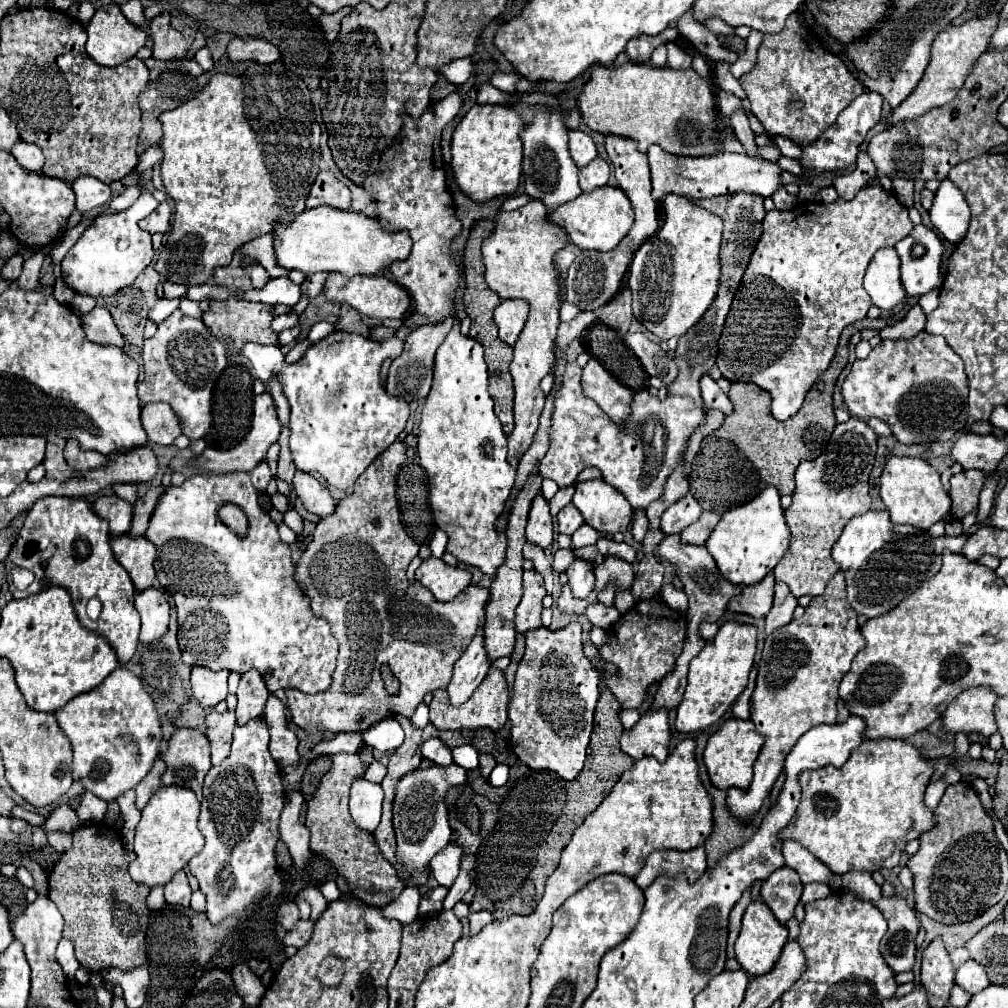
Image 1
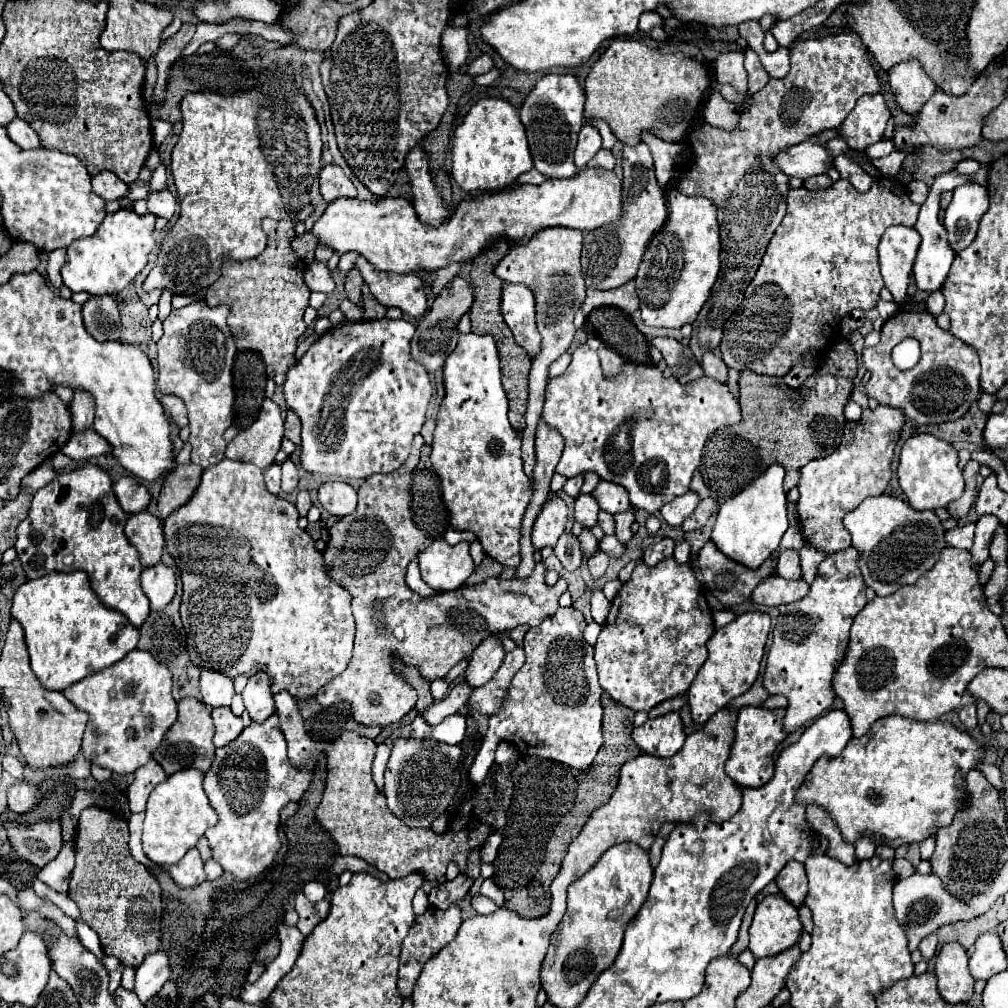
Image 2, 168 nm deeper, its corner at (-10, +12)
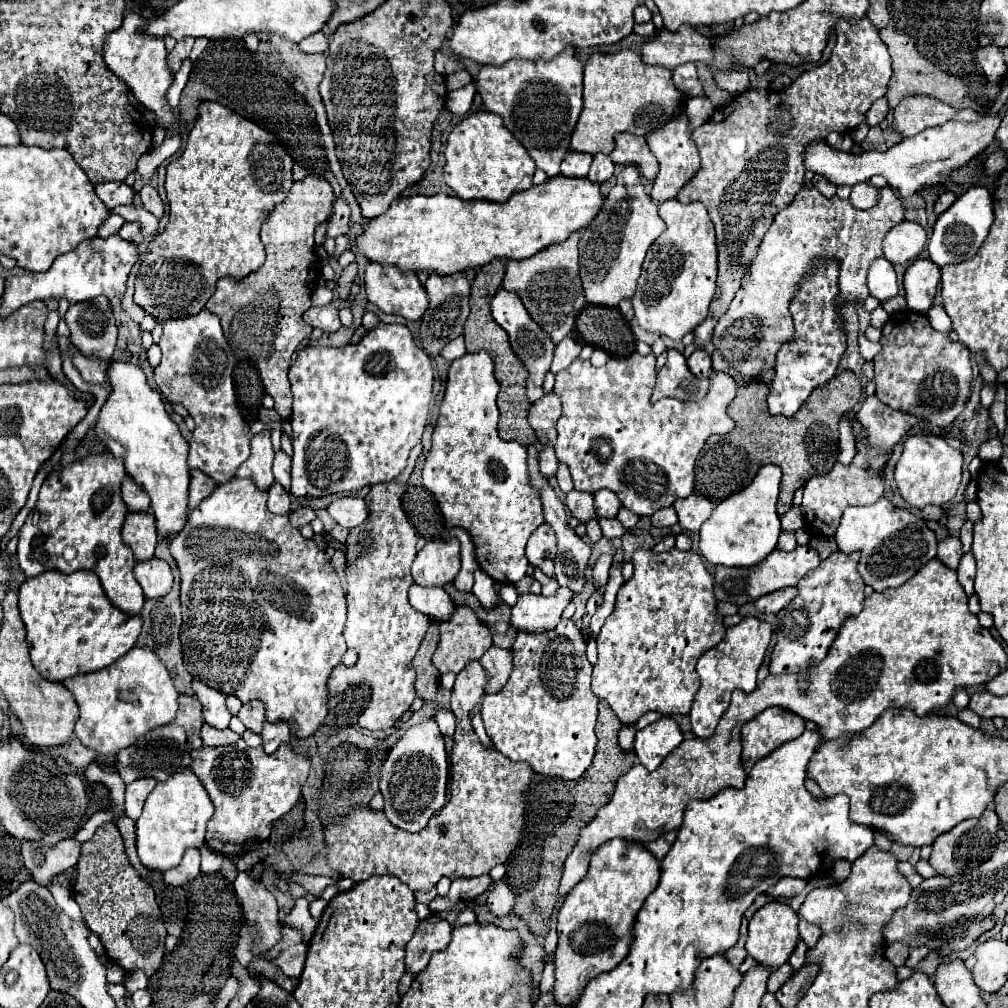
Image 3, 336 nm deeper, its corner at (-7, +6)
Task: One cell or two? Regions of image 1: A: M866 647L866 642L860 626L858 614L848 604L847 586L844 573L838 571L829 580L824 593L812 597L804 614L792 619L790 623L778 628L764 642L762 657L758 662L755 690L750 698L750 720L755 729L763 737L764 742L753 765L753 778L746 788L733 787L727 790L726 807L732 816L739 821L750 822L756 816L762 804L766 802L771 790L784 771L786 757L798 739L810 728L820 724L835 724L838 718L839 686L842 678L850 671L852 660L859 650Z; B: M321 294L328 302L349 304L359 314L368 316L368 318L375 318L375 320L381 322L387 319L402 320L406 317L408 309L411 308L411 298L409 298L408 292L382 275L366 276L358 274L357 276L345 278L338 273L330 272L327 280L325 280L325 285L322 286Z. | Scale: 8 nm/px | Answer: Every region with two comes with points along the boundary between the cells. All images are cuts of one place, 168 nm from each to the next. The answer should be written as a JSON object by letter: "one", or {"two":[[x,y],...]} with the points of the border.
{"A":"one","B":"one"}

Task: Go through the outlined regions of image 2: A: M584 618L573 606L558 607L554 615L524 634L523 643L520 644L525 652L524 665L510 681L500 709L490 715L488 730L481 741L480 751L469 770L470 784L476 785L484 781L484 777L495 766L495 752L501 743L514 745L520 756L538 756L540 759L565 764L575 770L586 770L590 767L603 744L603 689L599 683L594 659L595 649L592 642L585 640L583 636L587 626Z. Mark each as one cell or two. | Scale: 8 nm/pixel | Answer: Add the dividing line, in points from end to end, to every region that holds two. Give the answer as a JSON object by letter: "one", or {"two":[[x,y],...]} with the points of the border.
{"A":"one"}

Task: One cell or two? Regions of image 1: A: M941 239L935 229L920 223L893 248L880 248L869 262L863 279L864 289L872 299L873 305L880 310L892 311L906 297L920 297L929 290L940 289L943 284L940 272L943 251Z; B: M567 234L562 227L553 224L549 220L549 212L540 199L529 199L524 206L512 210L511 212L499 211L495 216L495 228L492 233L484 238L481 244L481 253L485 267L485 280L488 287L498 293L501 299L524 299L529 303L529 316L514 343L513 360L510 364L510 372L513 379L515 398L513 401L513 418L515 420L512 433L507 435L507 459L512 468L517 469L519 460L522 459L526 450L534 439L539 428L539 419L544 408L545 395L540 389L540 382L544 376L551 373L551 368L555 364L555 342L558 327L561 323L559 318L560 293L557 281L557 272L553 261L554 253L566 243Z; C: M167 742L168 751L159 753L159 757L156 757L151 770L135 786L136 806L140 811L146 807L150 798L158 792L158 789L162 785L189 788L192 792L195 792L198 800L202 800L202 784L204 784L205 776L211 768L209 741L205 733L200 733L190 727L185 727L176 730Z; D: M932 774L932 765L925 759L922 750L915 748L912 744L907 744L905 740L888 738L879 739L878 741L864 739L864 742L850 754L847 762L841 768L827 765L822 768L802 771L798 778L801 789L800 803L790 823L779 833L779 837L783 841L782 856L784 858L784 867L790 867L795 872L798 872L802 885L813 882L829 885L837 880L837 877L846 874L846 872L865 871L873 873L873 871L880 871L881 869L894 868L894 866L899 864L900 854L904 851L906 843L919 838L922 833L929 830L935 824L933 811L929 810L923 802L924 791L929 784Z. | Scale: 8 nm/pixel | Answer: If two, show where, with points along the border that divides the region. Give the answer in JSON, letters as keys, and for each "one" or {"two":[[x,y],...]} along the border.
{"A":{"two":[[894,247],[899,260],[900,283],[907,296]]},"B":"one","C":{"two":[[159,757],[166,766],[161,776],[163,784]]},"D":{"two":[[783,841],[785,839],[797,841],[836,877]]}}

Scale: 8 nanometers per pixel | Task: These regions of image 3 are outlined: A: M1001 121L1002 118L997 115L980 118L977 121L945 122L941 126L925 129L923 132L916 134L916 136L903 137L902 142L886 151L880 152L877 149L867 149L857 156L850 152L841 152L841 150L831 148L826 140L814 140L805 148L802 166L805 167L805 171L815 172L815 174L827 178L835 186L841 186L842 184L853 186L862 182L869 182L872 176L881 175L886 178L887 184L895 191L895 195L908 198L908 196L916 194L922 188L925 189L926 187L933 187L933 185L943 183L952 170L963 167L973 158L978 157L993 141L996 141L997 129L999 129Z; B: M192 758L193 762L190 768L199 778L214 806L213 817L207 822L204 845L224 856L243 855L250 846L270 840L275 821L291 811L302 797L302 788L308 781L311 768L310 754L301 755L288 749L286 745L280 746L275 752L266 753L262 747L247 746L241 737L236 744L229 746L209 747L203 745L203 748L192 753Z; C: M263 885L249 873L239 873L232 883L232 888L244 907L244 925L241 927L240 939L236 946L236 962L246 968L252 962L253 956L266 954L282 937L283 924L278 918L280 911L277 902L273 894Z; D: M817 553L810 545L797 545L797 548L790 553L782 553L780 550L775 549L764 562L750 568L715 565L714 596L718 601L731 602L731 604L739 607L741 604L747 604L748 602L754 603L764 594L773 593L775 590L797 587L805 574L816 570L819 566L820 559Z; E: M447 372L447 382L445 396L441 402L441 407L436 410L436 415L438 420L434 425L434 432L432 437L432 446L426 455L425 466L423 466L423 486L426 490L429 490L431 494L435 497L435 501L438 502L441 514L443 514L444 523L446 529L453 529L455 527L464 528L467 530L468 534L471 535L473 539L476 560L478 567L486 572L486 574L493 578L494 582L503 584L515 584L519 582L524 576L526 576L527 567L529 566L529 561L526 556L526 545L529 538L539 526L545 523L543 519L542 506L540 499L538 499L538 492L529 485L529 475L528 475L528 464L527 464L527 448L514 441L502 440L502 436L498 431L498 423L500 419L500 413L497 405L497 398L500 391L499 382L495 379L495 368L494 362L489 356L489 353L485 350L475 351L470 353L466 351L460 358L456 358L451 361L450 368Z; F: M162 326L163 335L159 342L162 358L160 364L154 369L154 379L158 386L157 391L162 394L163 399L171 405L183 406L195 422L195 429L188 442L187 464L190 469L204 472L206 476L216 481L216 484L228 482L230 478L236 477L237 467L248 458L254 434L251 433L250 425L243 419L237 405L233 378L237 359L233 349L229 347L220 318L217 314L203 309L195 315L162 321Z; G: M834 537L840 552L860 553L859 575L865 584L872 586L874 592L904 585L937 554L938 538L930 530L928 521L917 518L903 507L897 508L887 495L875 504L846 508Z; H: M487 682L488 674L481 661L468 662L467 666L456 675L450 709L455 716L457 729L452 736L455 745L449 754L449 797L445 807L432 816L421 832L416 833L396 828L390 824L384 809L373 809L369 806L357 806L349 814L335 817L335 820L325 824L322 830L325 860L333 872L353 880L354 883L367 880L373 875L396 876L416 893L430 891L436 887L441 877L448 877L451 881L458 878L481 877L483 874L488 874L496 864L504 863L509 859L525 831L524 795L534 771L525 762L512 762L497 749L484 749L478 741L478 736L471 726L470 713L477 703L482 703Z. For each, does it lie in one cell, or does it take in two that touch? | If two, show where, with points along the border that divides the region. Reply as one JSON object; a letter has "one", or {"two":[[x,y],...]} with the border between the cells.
{"A":"one","B":"one","C":"one","D":"one","E":"one","F":"one","G":"one","H":"one"}

